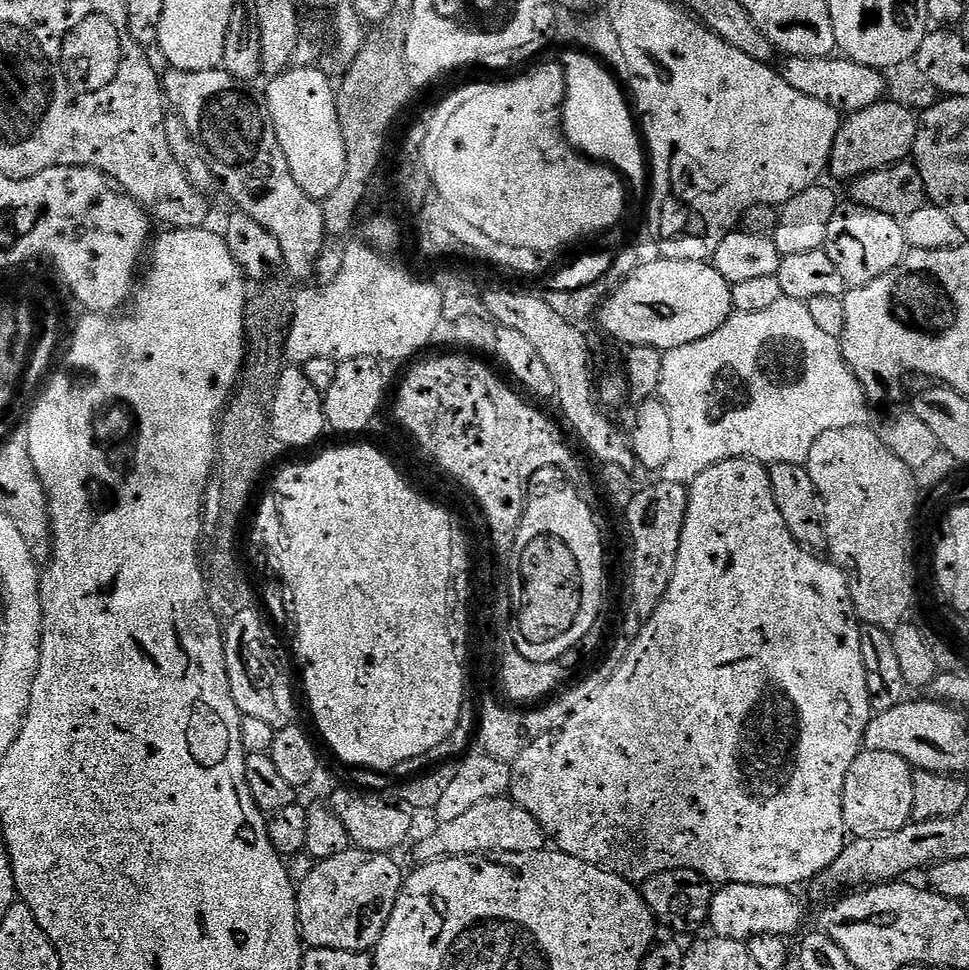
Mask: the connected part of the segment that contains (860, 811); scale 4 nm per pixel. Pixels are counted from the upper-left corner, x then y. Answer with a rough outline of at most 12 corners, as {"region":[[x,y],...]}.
{"region":[[861,750],[844,783],[844,827],[862,839],[912,820],[913,769]]}

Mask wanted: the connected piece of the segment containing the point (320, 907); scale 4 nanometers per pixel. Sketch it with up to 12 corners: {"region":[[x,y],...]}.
{"region":[[351,847],[299,881],[308,948],[371,953],[406,876]]}

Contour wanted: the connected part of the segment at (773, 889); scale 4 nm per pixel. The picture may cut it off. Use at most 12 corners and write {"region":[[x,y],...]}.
{"region":[[726,884],[707,923],[727,940],[800,928],[795,891]]}

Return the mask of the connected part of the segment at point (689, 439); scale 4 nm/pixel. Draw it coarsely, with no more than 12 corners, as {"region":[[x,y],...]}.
{"region":[[803,300],[665,352],[663,482],[807,465],[868,393]]}

